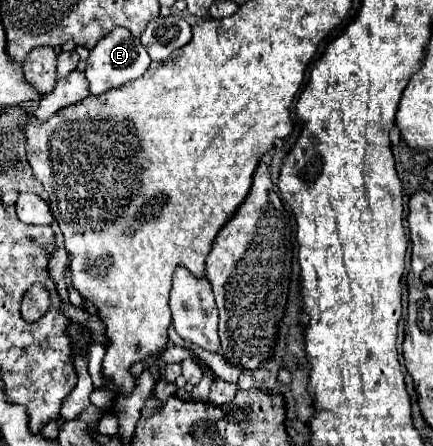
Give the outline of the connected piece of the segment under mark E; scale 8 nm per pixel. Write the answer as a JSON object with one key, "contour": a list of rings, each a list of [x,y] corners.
{"contour":[[[114,29],[110,31],[102,41],[98,41],[98,45],[90,51],[88,63],[86,63],[86,79],[90,83],[90,93],[92,95],[102,95],[104,91],[112,89],[112,87],[120,87],[124,83],[130,83],[132,79],[140,77],[150,65],[150,57],[144,49],[144,45],[140,43],[138,37],[134,37],[128,29]]]}

